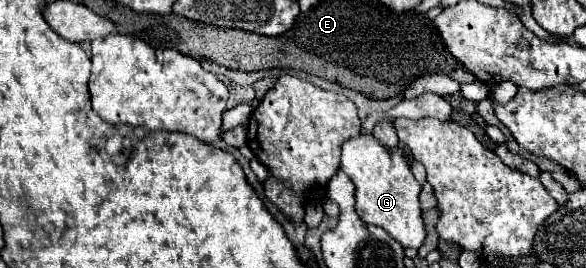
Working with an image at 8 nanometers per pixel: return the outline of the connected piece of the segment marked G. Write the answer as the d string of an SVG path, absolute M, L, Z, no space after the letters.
M360 133L342 145L340 169L356 185L356 211L362 221L386 229L402 247L418 249L424 243L426 231L418 203L420 183L414 179L408 155L396 147L384 147L372 133Z

